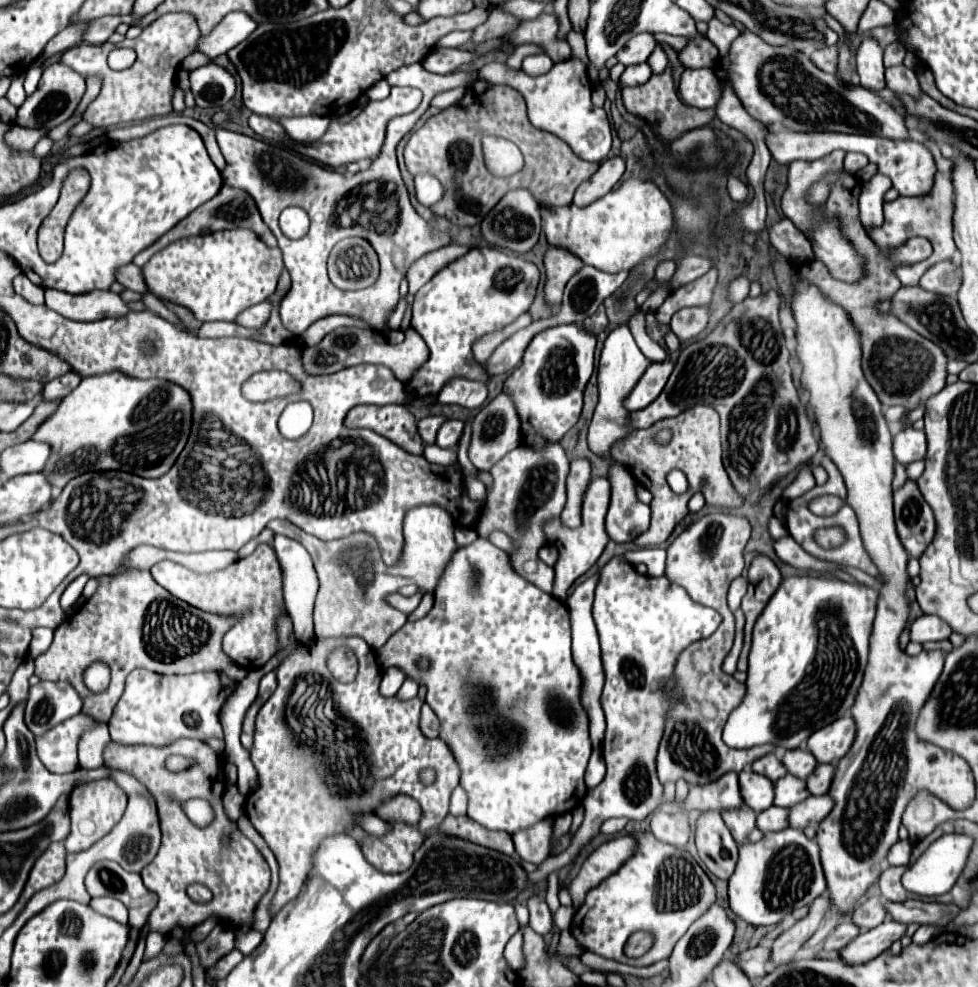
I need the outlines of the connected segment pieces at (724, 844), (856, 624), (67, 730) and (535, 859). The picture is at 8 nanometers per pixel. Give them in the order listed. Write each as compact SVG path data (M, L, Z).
M705 810L695 826L697 854L711 874L727 880L737 864L737 842L731 838L721 814Z
M787 578L773 594L753 628L749 652L747 692L743 702L729 714L723 730L723 742L729 748L753 748L775 744L781 750L793 750L819 728L845 716L853 706L857 688L863 682L869 652L869 626L875 618L877 592L851 582Z
M77 714L77 718L69 718L67 722L61 722L47 734L39 736L37 756L43 766L55 774L67 774L77 770L79 736L91 724L91 716Z
M547 820L537 822L535 826L527 830L519 830L513 836L515 842L515 852L531 864L541 864L549 856L549 838L553 832L553 824Z

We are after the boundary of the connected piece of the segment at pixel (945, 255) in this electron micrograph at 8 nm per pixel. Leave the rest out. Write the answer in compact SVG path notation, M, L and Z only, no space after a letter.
M937 172L935 186L933 186L929 196L919 196L919 198L903 198L903 196L899 196L893 202L885 202L883 214L885 214L883 216L885 218L883 224L873 228L873 230L869 230L869 234L867 234L875 242L875 246L879 246L883 256L887 256L887 252L893 252L895 248L903 246L913 236L923 236L923 238L927 238L933 244L933 254L927 260L915 262L915 264L903 264L903 266L899 264L899 266L893 268L895 276L901 280L903 286L915 286L929 266L933 266L935 262L941 262L941 260L951 260L955 256L957 246L953 242L953 228L951 228L953 186L951 186L949 176Z

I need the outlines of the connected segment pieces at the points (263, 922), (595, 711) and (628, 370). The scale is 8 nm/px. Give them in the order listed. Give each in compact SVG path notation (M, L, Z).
M269 888L269 892L263 896L263 900L261 900L259 906L257 906L253 928L259 930L259 932L265 932L265 930L269 928L269 922L271 922L271 912L269 912L269 908L271 908L271 900L273 900L275 892L277 892L277 888Z
M597 576L587 578L583 584L579 584L573 594L565 600L567 610L569 610L569 620L571 620L571 638L573 638L573 662L581 672L581 704L587 710L589 716L589 734L591 734L591 742L595 748L601 746L603 734L605 734L605 716L603 716L603 708L601 708L601 690L603 690L603 664L601 664L601 652L599 652L599 636L597 636L597 628L591 616L591 602L593 602L593 590L597 586Z
M613 328L611 334L605 340L603 352L601 352L601 360L599 360L599 404L595 408L593 420L589 424L589 448L593 454L601 456L601 458L609 458L611 462L615 462L611 458L611 448L615 442L623 440L627 434L633 434L635 428L629 426L629 412L625 410L623 402L625 398L631 394L631 390L635 388L635 384L639 382L641 374L647 370L651 362L641 354L639 346L635 344L635 338L631 334L629 328Z

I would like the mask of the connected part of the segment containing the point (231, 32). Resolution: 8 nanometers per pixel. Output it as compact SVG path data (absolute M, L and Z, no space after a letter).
M231 12L223 18L223 22L219 22L219 26L215 26L215 30L207 38L203 38L203 36L199 38L195 50L203 52L211 60L215 60L219 54L225 54L239 42L247 40L255 28L257 28L257 24L251 18L247 18L247 14Z

